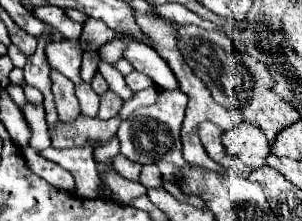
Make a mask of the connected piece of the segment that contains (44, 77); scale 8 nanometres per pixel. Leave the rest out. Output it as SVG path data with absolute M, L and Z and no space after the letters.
M40 35L37 38L36 53L32 57L28 57L26 65L24 65L24 77L26 83L40 89L44 95L44 109L46 109L46 121L48 127L52 129L58 123L56 117L56 105L52 101L52 79L50 79L50 65L44 59L44 49L52 41L48 35Z

